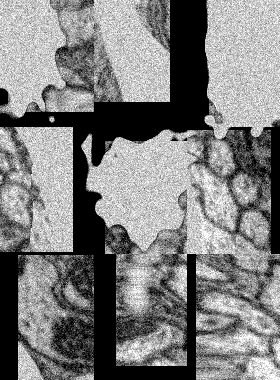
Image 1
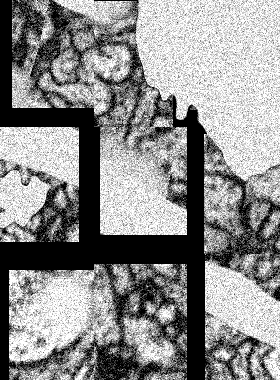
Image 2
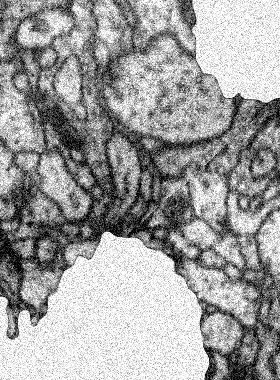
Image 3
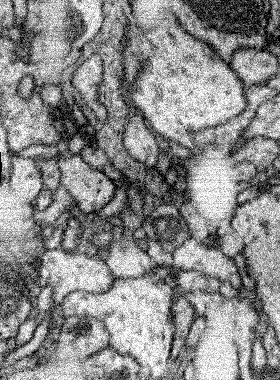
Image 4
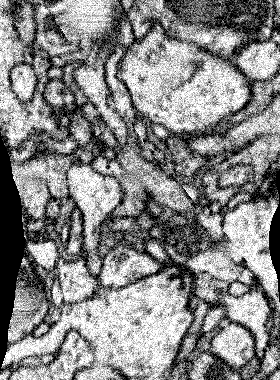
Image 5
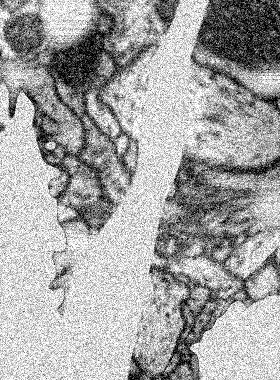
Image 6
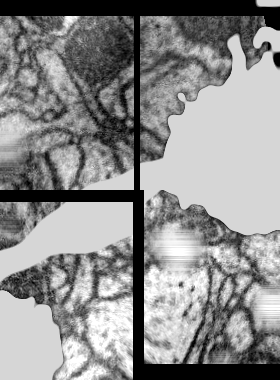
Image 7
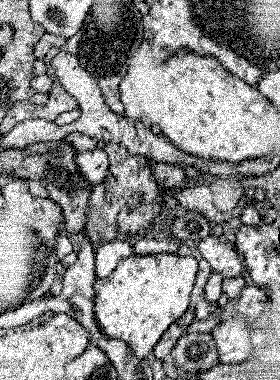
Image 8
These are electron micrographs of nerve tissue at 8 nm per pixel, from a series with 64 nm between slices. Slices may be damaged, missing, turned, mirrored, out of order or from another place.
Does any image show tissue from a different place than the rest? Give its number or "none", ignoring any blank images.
1

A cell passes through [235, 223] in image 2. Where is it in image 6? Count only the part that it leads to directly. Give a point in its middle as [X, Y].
[148, 325]

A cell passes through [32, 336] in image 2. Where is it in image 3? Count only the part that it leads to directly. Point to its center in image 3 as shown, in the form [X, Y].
[166, 94]

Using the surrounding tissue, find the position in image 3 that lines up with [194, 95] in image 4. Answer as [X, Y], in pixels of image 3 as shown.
[190, 111]

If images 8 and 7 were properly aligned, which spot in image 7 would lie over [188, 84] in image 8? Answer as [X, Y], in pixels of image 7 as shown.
[171, 89]

